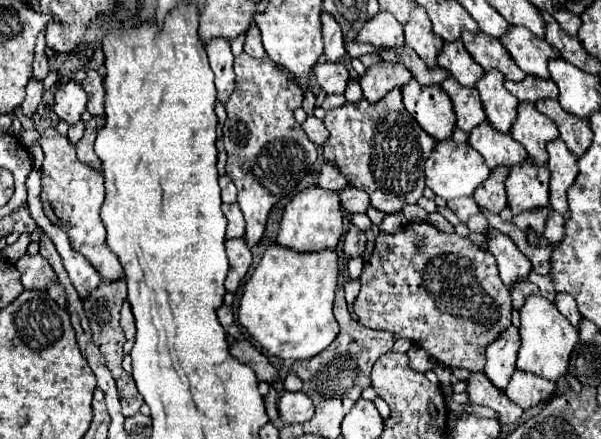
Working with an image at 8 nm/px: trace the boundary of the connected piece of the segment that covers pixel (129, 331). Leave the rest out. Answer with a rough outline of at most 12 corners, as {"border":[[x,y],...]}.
{"border":[[128,300],[124,302],[120,326],[126,340],[134,340],[134,316]]}

